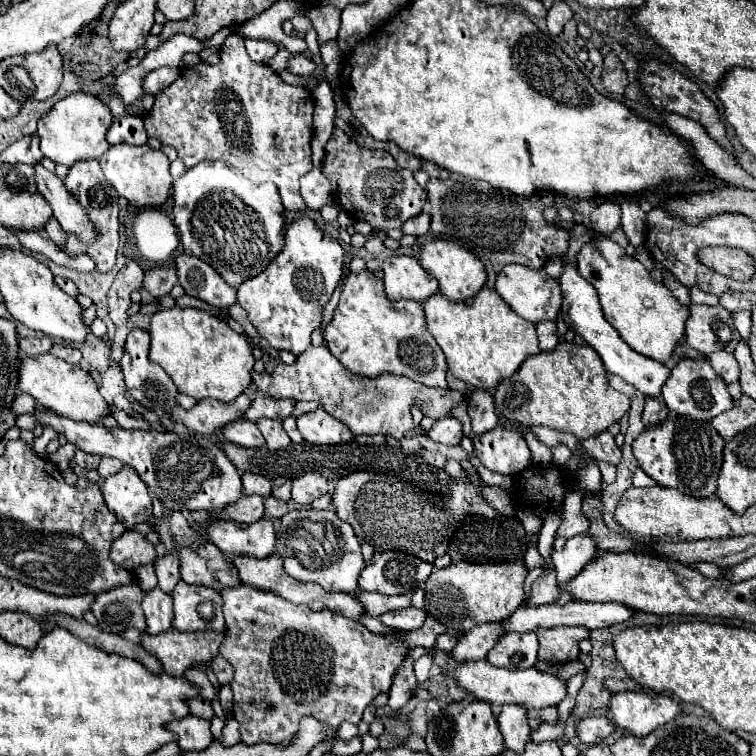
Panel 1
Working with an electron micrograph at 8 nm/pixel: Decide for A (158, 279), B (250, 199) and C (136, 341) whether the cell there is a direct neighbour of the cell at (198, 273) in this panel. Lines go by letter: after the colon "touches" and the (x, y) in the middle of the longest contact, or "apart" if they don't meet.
A: touches (176, 274)
B: touches (213, 269)
C: apart

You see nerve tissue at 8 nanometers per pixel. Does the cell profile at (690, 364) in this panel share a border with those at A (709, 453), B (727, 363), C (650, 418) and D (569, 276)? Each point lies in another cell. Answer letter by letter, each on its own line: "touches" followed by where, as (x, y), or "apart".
A: touches (689, 417)
B: touches (715, 371)
C: touches (664, 403)
D: touches (665, 382)

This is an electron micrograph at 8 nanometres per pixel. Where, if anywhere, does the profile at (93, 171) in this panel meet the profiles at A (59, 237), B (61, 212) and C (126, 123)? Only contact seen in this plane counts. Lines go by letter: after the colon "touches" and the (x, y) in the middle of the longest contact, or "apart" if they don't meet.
A: touches (64, 241)
B: touches (85, 213)
C: apart

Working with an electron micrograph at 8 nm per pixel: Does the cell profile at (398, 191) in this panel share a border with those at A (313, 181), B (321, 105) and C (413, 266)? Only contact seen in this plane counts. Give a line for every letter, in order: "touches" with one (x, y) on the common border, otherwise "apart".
A: touches (328, 183)
B: touches (324, 148)
C: apart

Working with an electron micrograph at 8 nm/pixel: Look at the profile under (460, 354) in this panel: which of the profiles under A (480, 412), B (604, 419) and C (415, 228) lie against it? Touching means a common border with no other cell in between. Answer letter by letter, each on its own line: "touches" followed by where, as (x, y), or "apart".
A: touches (482, 389)
B: touches (516, 369)
C: apart

